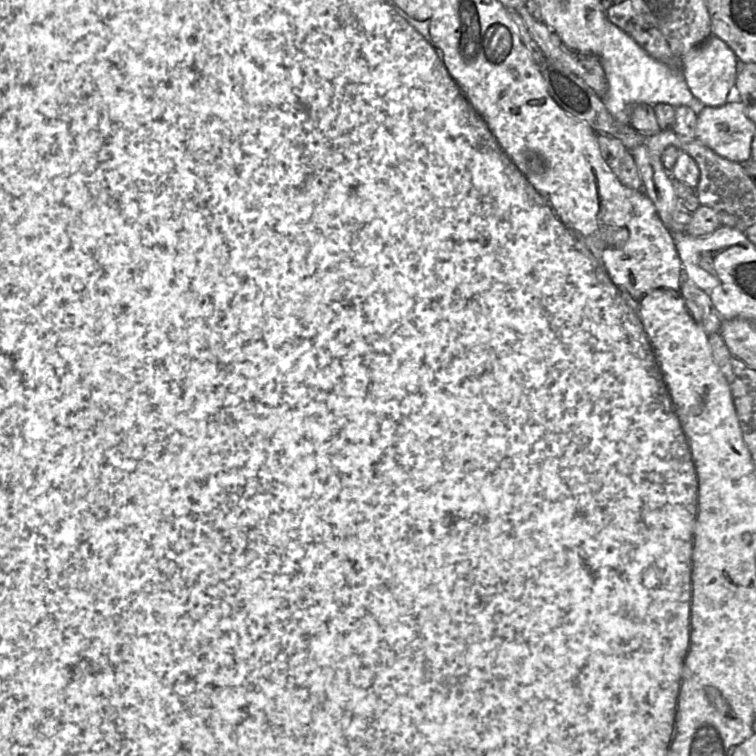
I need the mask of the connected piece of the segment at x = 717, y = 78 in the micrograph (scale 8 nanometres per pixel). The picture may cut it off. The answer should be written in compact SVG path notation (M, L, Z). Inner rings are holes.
M711 35L681 58L681 73L692 94L705 106L721 106L735 98L734 85L739 69L735 53L720 38Z

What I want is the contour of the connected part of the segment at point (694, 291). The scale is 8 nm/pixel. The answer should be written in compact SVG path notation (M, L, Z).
M683 278L681 293L685 306L707 334L719 333L723 319L715 309L710 297L689 279Z

